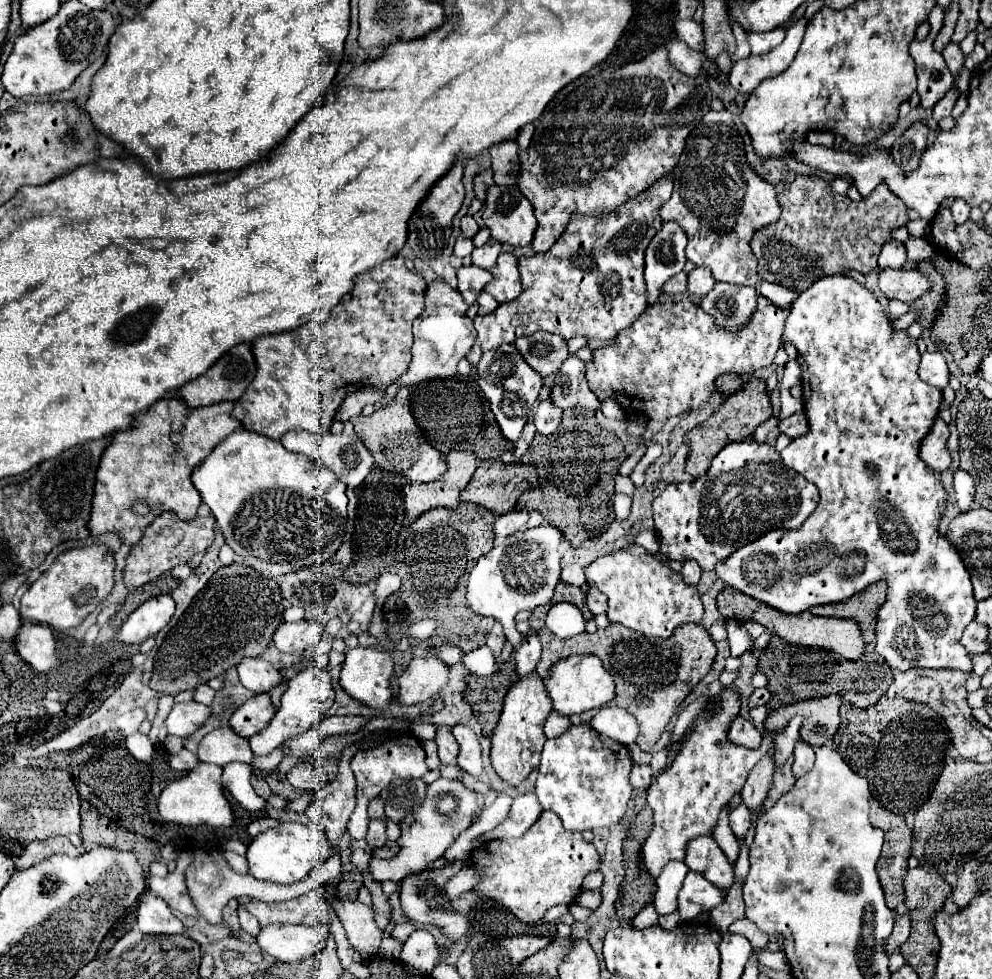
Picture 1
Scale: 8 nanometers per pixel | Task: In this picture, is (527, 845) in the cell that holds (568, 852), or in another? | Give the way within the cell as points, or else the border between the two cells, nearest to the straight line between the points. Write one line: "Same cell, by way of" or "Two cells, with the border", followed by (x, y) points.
Same cell, by way of (536, 857)

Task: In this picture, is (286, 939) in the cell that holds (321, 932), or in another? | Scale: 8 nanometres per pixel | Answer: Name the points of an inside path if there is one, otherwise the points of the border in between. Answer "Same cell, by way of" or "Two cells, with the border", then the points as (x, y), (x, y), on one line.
Same cell, by way of (303, 937)

